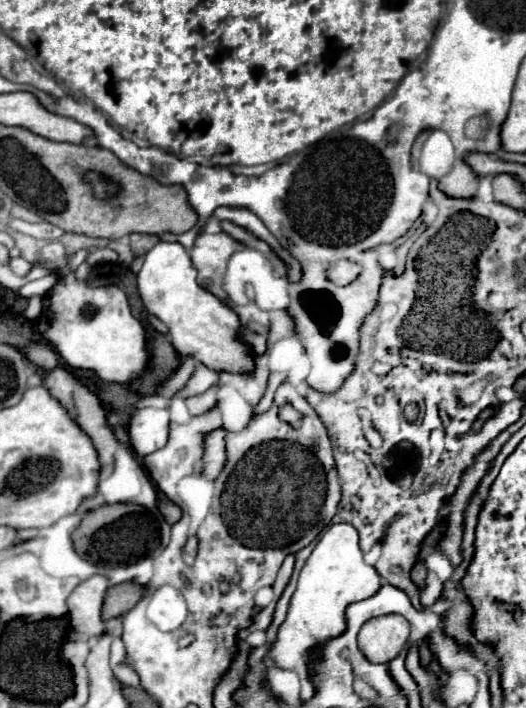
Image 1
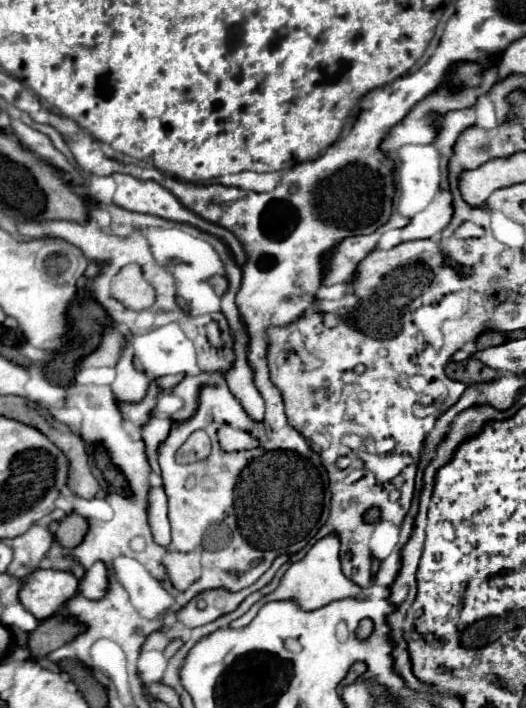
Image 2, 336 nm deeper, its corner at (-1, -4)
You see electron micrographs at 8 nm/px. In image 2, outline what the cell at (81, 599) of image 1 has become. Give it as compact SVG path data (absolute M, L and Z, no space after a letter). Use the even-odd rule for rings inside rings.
M38 569L20 591L20 603L38 619L44 621L58 613L68 599L78 593L80 581L70 571Z

